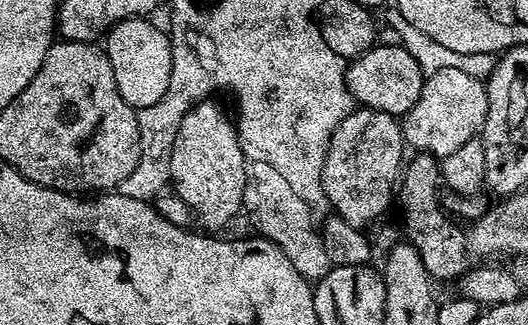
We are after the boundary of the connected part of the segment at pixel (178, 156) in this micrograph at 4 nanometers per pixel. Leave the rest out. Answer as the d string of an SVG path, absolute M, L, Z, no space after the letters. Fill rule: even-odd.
M211 101L195 103L191 106L178 126L176 141L172 149L172 161L170 162L169 182L172 184L173 194L179 195L190 206L190 211L194 214L195 220L203 223L205 230L210 233L218 233L221 227L226 227L234 218L238 211L243 210L242 198L244 197L244 185L246 184L246 162L240 149L236 123L230 119Z

